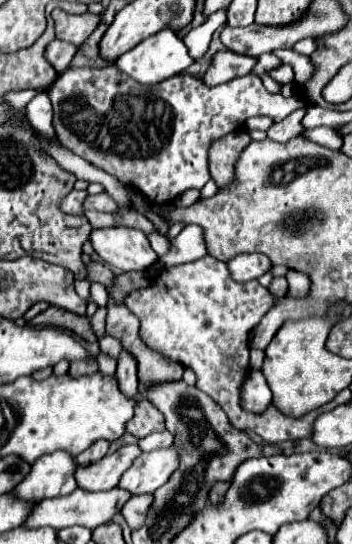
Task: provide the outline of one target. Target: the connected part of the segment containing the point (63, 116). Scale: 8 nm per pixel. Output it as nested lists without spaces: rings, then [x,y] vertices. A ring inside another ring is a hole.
[[[115,64],[103,68],[67,68],[53,82],[49,98],[53,104],[53,126],[61,144],[93,166],[117,176],[125,186],[135,188],[157,206],[171,204],[181,196],[181,192],[189,188],[203,188],[207,184],[207,148],[213,136],[225,136],[241,130],[245,120],[251,116],[269,116],[279,122],[293,110],[305,106],[297,94],[293,94],[289,100],[281,94],[269,94],[263,82],[253,74],[233,78],[213,88],[189,74],[179,74],[165,82],[147,86],[139,84],[127,74],[121,74]]]

